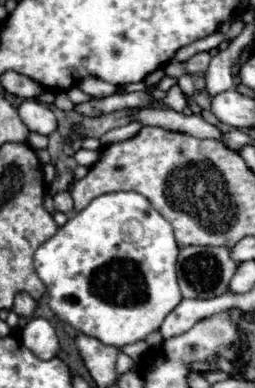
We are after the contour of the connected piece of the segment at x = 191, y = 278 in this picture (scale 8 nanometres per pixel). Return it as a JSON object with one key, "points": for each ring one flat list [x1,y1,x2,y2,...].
{"points":[[186,246,178,256,178,284,184,298,216,298,228,292,228,284,238,270,226,246]]}

